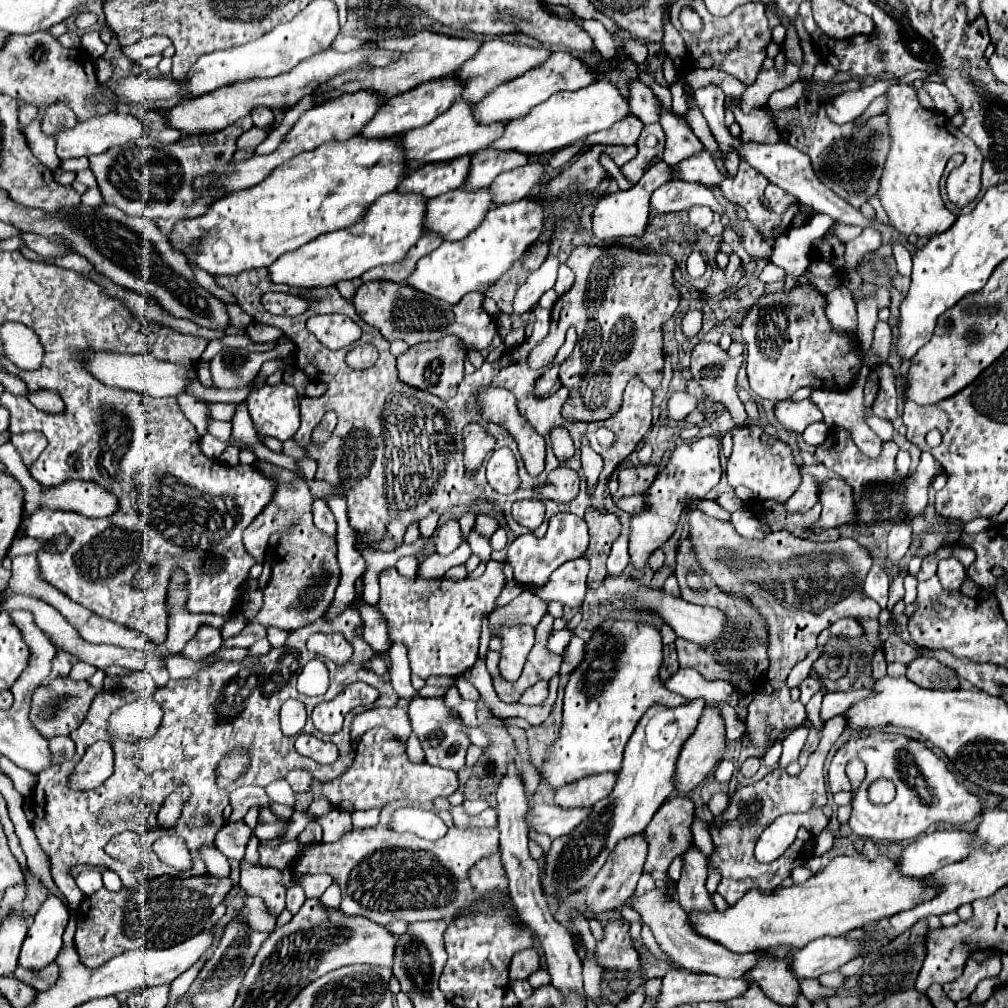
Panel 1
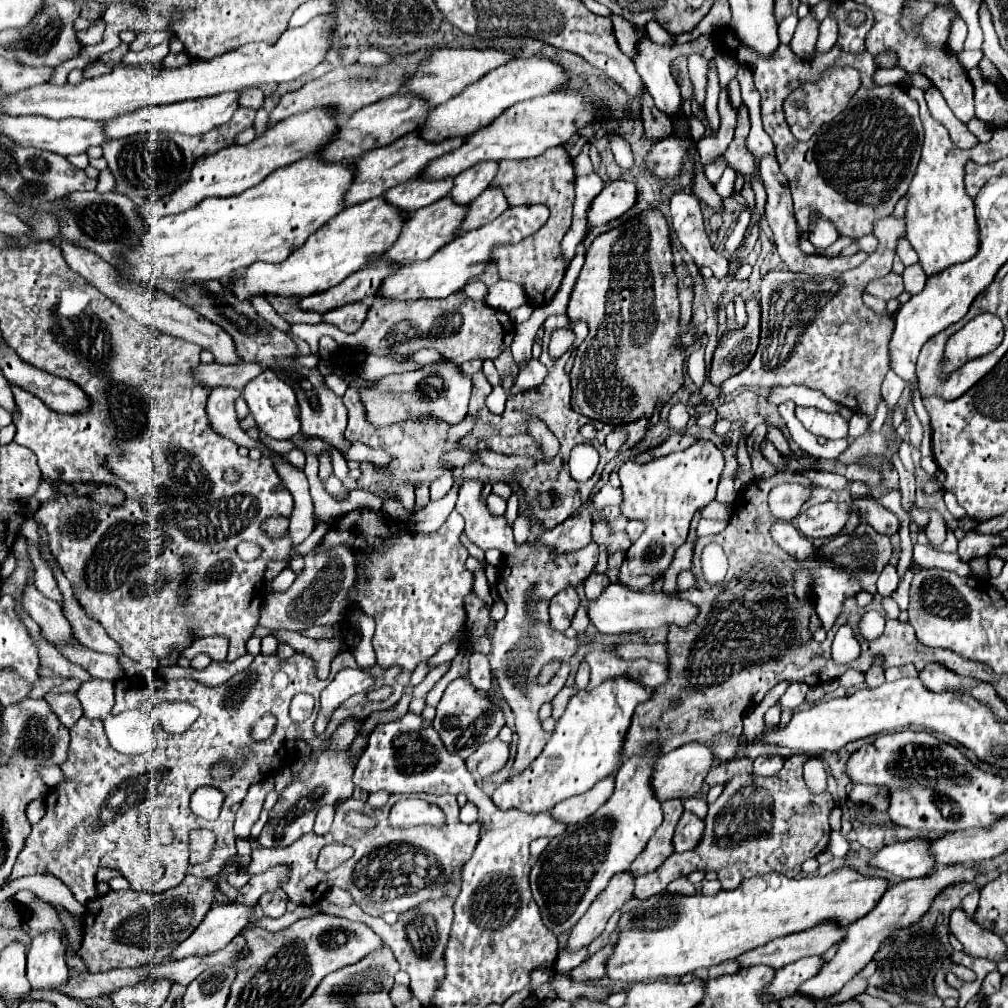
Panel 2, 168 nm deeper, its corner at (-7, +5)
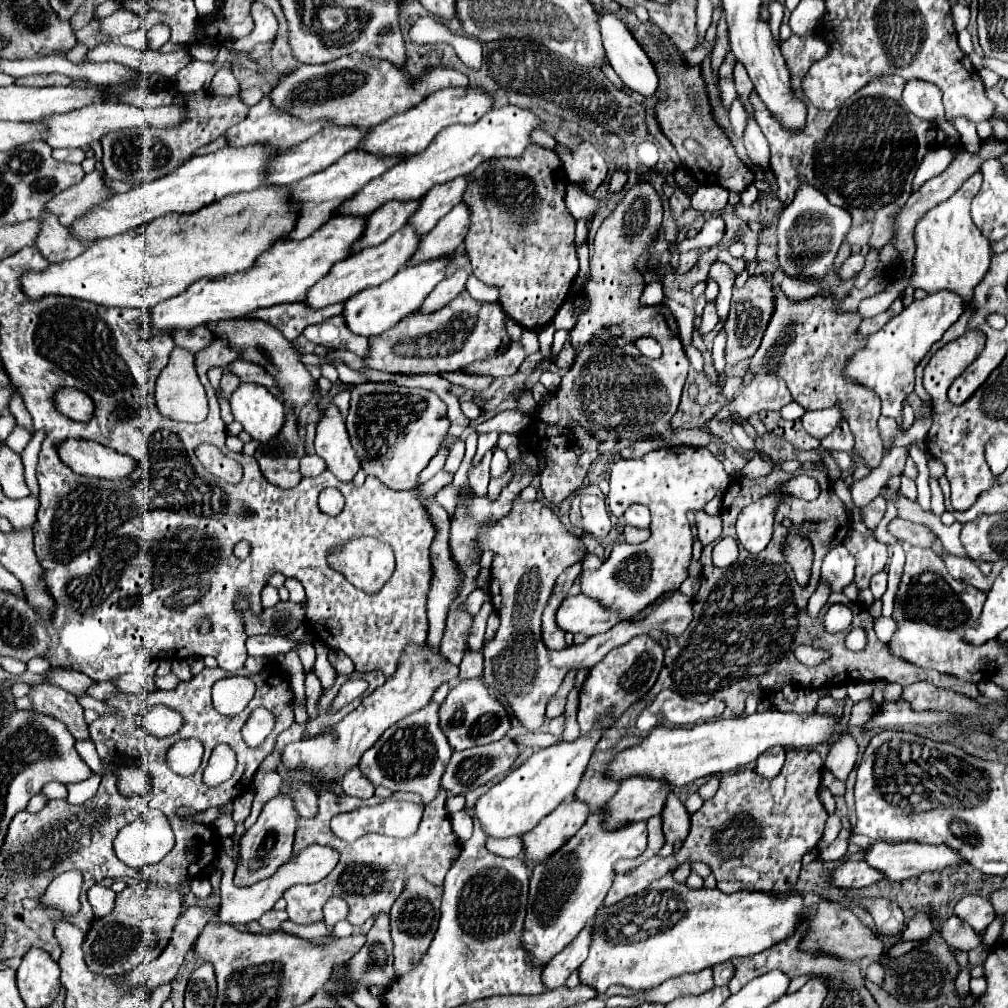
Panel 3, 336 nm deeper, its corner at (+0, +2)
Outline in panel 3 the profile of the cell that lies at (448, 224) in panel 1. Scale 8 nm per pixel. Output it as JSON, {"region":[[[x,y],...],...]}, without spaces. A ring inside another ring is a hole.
{"region":[[[406,224],[394,236],[390,236],[386,242],[372,246],[372,248],[366,248],[360,254],[354,254],[354,256],[334,264],[334,268],[330,270],[330,276],[324,276],[322,282],[314,284],[314,288],[310,288],[310,292],[306,292],[306,300],[302,300],[302,304],[306,304],[312,310],[320,310],[330,304],[346,302],[350,296],[358,294],[360,290],[370,288],[370,286],[378,286],[382,282],[390,280],[400,268],[406,266],[406,262],[410,260],[410,256],[418,248],[418,242],[420,242],[420,236],[414,232],[412,226]]]}

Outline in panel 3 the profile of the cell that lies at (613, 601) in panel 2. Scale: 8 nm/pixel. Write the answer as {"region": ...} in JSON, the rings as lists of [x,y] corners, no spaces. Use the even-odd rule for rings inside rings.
{"region":[[[578,594],[562,600],[556,612],[556,624],[564,632],[582,632],[586,636],[594,636],[618,624],[618,614],[610,608],[602,608],[596,600]]]}

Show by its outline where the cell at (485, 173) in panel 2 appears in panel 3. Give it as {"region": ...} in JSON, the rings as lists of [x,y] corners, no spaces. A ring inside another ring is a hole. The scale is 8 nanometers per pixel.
{"region":[[[460,176],[458,180],[450,180],[450,184],[438,184],[430,188],[430,192],[420,200],[418,212],[414,212],[408,220],[414,230],[424,236],[428,234],[442,216],[446,216],[456,204],[462,202],[462,194],[466,190],[466,180]]]}

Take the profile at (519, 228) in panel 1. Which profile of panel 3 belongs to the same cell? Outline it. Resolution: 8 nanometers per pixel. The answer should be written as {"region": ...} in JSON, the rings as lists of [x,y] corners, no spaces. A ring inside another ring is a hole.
{"region":[[[444,256],[440,260],[430,260],[430,262],[418,264],[414,268],[402,268],[402,272],[398,272],[386,284],[380,284],[380,286],[374,286],[374,288],[366,288],[366,290],[358,292],[358,296],[352,296],[350,300],[344,302],[342,316],[346,320],[346,326],[354,334],[366,336],[366,338],[378,336],[378,334],[394,328],[404,316],[414,312],[424,302],[424,298],[434,290],[434,286],[446,276],[448,260],[450,258]]]}

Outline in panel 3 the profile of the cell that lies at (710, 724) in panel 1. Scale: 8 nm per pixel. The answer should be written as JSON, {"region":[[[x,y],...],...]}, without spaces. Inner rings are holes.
{"region":[[[650,778],[624,780],[614,798],[604,806],[608,816],[606,828],[618,828],[618,824],[632,824],[660,814],[668,790],[668,784]]]}

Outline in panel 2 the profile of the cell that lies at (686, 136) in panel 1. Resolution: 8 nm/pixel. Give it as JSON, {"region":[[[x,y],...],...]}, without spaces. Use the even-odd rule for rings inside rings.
{"region":[[[703,35],[695,41],[683,43],[683,45],[655,45],[653,41],[649,41],[647,37],[641,39],[639,47],[637,47],[637,57],[635,57],[635,67],[645,83],[645,89],[651,93],[651,97],[655,99],[655,105],[661,113],[669,115],[669,117],[679,117],[681,113],[681,93],[679,93],[679,85],[675,81],[675,77],[671,75],[669,63],[671,59],[679,57],[679,55],[689,55],[689,53],[701,53],[705,59],[713,59],[717,55],[717,43],[713,35]]]}

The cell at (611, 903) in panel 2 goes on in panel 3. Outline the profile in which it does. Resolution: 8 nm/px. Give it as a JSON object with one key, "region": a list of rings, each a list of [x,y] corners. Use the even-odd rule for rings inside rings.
{"region":[[[586,926],[578,938],[566,946],[564,952],[560,952],[558,956],[554,956],[546,968],[542,970],[542,982],[546,984],[548,990],[560,988],[566,984],[568,976],[580,968],[580,964],[586,960],[588,956],[588,948],[590,948],[590,930],[592,926]]]}

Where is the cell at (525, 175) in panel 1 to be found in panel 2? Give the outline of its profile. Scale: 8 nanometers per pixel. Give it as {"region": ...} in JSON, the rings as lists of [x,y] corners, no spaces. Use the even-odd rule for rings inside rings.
{"region":[[[489,187],[475,201],[469,203],[469,213],[467,213],[467,219],[463,221],[461,229],[471,231],[481,225],[487,225],[493,219],[497,219],[505,209],[507,209],[507,197],[505,197],[503,189]]]}

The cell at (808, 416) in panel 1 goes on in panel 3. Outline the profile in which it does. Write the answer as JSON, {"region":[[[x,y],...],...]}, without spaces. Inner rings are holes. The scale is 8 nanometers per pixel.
{"region":[[[836,404],[834,408],[824,408],[824,410],[816,410],[816,412],[806,412],[800,422],[802,422],[802,426],[806,428],[806,432],[810,432],[814,438],[822,440],[822,438],[826,438],[842,420],[844,420],[842,408],[838,408],[838,404]]]}

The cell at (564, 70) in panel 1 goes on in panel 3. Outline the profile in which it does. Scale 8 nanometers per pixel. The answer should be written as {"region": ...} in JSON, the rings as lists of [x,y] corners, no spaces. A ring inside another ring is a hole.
{"region":[[[446,88],[446,90],[438,90],[432,92],[430,96],[426,96],[426,100],[422,100],[420,104],[416,104],[416,108],[410,108],[406,112],[400,112],[398,116],[392,116],[390,120],[384,120],[382,124],[372,126],[362,144],[358,144],[358,150],[388,158],[388,156],[412,156],[422,152],[432,138],[446,126],[452,124],[474,124],[476,120],[480,120],[488,110],[492,108],[492,98],[488,94],[484,94],[480,88]]]}

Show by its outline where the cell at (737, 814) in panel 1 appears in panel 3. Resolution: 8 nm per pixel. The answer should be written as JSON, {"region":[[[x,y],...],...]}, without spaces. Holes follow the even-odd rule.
{"region":[[[812,748],[788,750],[780,773],[766,780],[752,768],[722,774],[716,796],[704,802],[704,806],[692,814],[692,830],[676,856],[654,856],[638,868],[616,874],[610,892],[604,898],[604,906],[610,906],[630,894],[642,892],[652,880],[664,876],[668,870],[678,868],[684,860],[706,862],[716,880],[718,890],[734,894],[738,890],[774,890],[790,892],[800,874],[800,862],[822,838],[824,822],[828,818],[826,808],[818,800],[818,788],[822,782],[820,754]]]}

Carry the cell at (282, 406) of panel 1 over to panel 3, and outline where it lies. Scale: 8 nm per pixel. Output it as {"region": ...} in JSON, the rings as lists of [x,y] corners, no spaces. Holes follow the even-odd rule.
{"region":[[[240,384],[230,396],[234,420],[258,442],[274,438],[284,424],[284,406],[260,384]]]}

